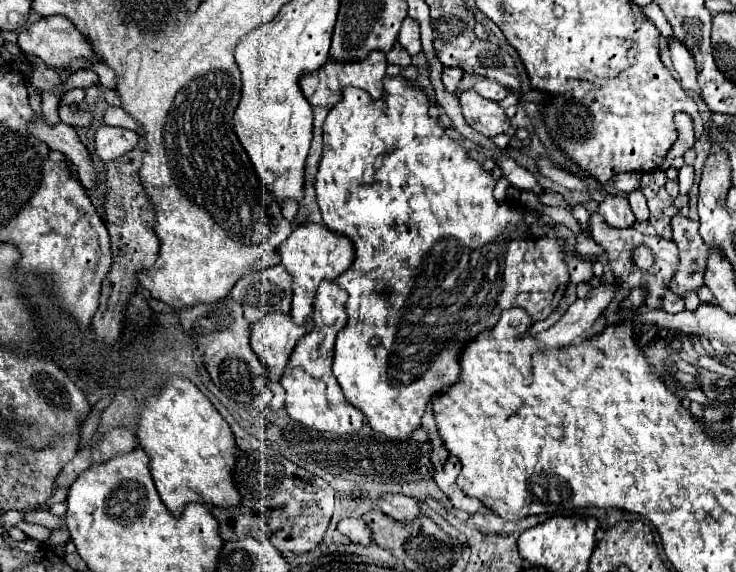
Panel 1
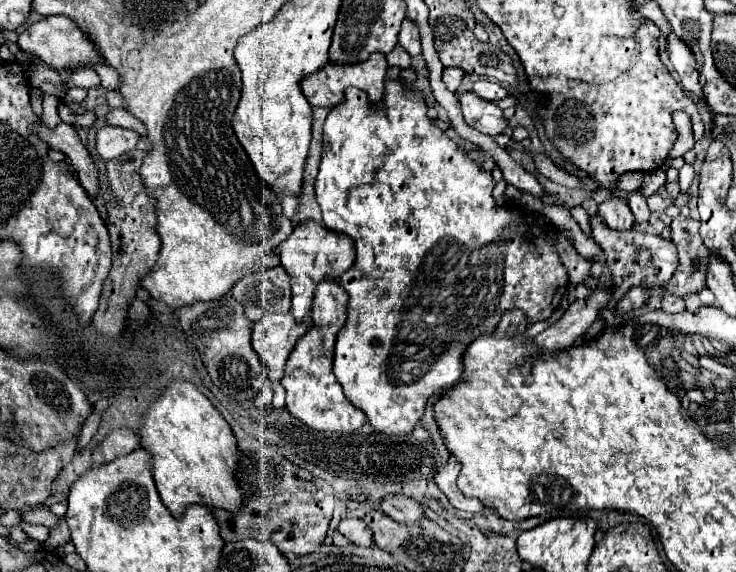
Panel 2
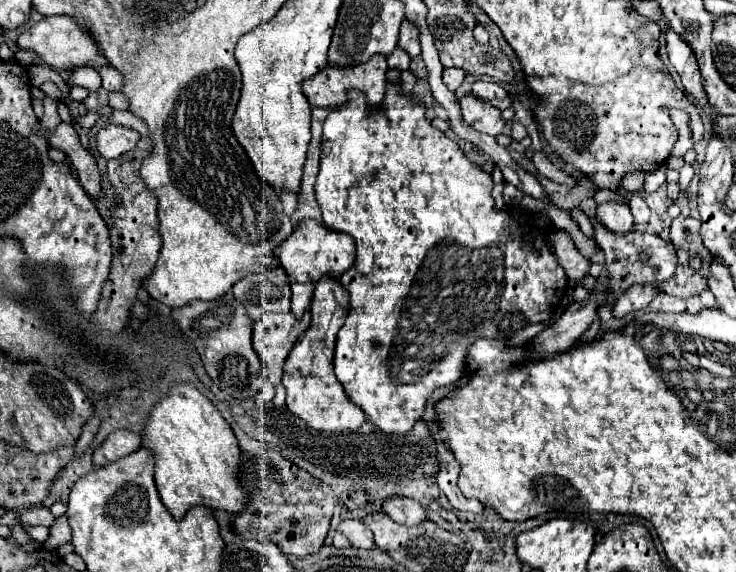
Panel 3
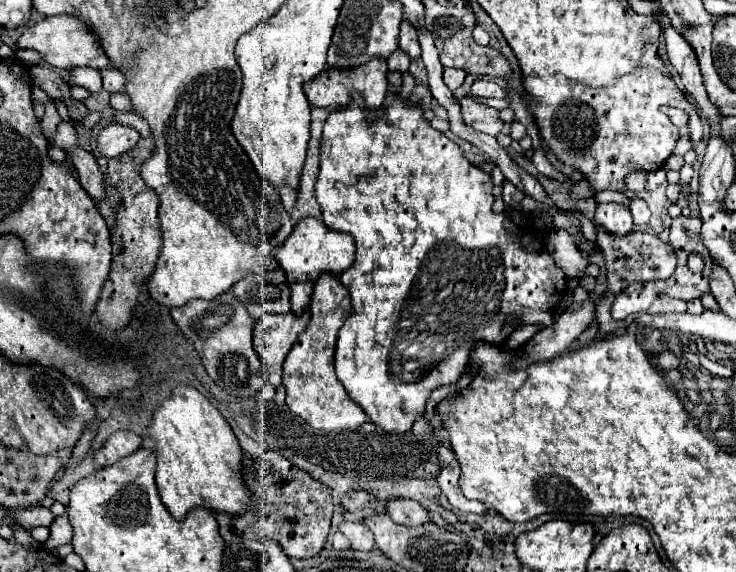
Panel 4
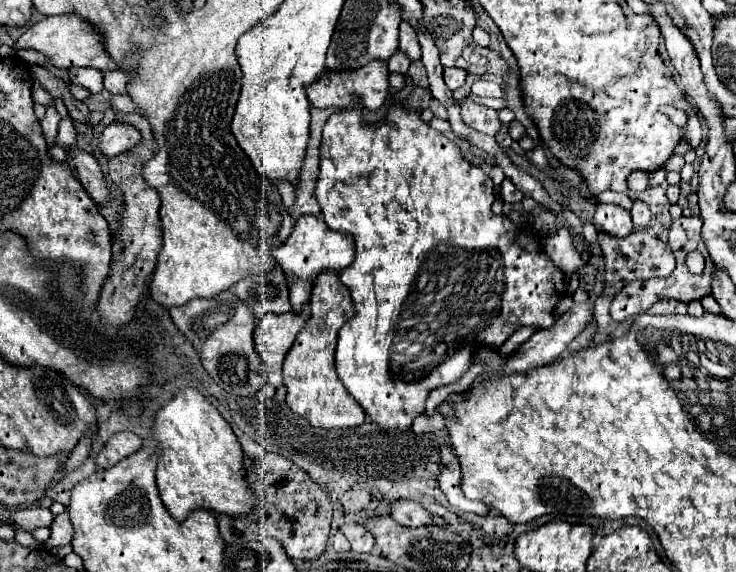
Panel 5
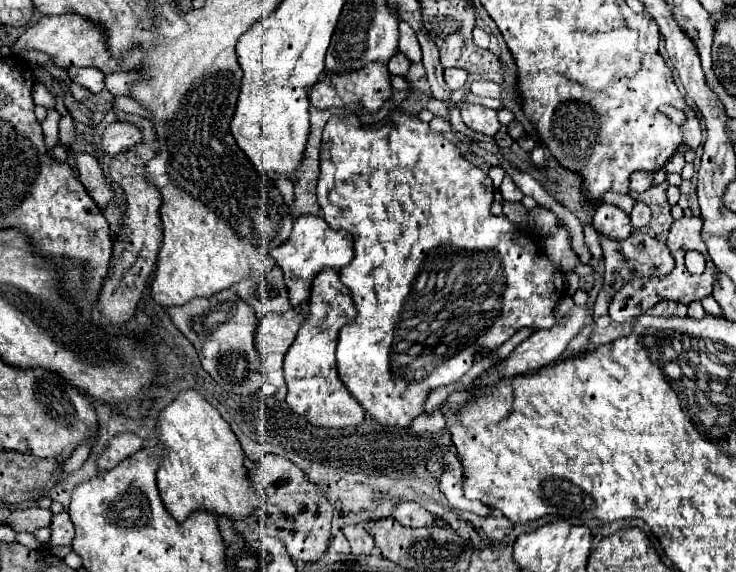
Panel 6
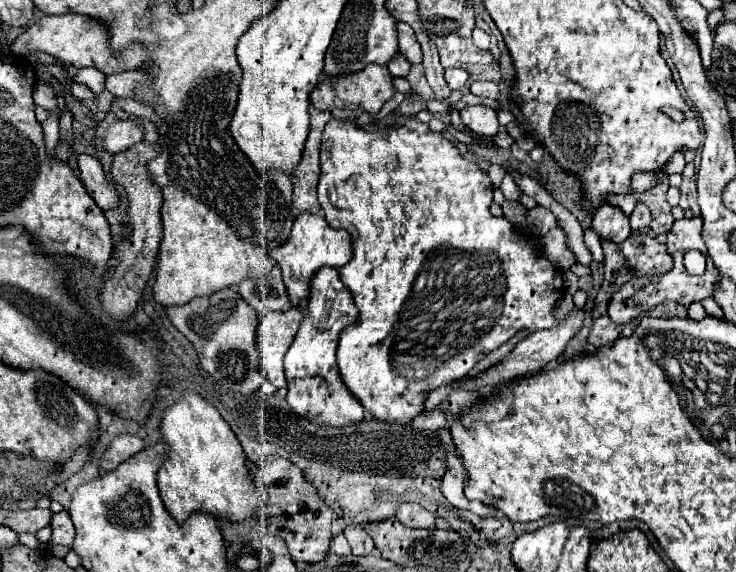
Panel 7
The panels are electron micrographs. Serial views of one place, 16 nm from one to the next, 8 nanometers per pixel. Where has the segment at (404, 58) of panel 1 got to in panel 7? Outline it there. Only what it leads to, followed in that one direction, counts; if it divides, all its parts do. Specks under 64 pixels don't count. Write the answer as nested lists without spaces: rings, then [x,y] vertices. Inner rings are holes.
[[[396,54],[396,56],[388,62],[388,70],[390,70],[392,76],[402,76],[402,78],[406,78],[406,74],[408,74],[408,70],[410,70],[410,64],[408,64],[408,60],[404,60],[404,56]]]

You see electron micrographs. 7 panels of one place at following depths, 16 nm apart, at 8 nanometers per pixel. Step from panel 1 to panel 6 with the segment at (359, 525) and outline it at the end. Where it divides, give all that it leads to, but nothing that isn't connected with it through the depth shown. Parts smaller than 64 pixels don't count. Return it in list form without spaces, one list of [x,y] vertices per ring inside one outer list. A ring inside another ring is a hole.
[[[348,524],[342,528],[342,534],[348,538],[354,554],[370,554],[374,550],[374,540],[362,526]]]

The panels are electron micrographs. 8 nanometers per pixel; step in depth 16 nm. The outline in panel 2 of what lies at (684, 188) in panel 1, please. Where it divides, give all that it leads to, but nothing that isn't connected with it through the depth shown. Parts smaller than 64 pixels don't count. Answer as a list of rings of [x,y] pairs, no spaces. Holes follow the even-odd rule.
[[[684,164],[680,168],[680,178],[678,178],[678,184],[680,184],[680,192],[686,194],[688,188],[692,186],[692,180],[694,180],[694,168],[690,164]]]

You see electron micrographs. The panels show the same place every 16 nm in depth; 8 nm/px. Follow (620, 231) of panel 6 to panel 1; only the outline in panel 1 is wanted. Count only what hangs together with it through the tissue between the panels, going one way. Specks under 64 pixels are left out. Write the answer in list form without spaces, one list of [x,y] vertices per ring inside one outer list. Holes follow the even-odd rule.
[[[608,194],[606,200],[600,202],[598,212],[606,218],[606,222],[610,226],[616,226],[616,228],[628,228],[636,220],[634,212],[628,204],[628,198],[620,196],[620,194]]]

